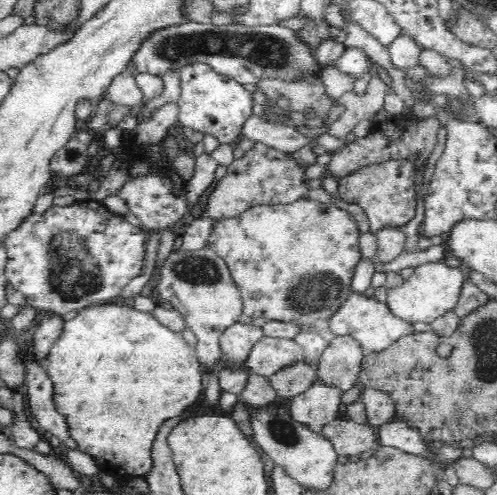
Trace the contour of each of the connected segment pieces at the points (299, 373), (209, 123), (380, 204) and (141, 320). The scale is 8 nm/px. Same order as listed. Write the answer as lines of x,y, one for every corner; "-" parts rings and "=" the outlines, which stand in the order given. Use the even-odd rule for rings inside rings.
304,360
282,367
268,376
278,399
288,400
291,396
302,392
316,376
315,366
=
206,63
184,64
176,71
180,81
178,82
180,85
178,123
202,133
212,133
222,144
235,144
238,136
241,135
239,130
242,120
252,113
254,101
251,94
246,92
236,80
220,74
212,65
=
405,159
384,160
374,164
358,167
347,175
336,178
338,182
338,199
359,204
369,220
370,232
380,225
392,223
404,226
416,212
414,199
414,176
412,163
=
113,301
104,304
94,304
78,310
74,318
65,320
63,323
63,332
51,344
46,356
45,365
49,377
53,382
53,403
55,404
57,413
63,416
68,439
72,440
77,449
92,455
98,468
113,477
142,476
149,469
148,466
150,466
148,448
150,448
150,440
154,438
154,432
156,432
158,424
164,418
170,418
170,416
180,414
196,398
196,394
202,391
201,376
198,372
199,366
193,347
186,343
181,333
166,328
152,313
134,308
130,302

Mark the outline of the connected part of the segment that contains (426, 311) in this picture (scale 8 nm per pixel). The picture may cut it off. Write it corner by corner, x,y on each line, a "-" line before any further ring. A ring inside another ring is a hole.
446,256
416,265
414,272
404,280
403,285
390,291
387,304
394,314
408,323
422,321
430,324
443,312
452,310
456,306
467,279
467,270
463,267
450,266
446,262

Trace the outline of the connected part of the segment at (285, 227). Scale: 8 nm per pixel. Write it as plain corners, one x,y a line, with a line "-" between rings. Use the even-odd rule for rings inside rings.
304,198
290,204
254,205
238,216
213,221
210,230
208,231
208,236
206,237
205,246
212,250
212,252
215,252
216,256
224,262
234,286
241,295
243,304
242,312
244,312
244,316
250,316
252,318
258,317
260,320
276,320
281,323
295,325
296,328
307,331
309,329
313,330
313,325
316,324
317,320
329,320
329,317
344,304
346,298
349,296
350,290
352,289
352,279
355,268
362,257
359,247
360,235
361,232
358,229
358,225
356,225
354,217
346,210
342,210
342,208
336,206
335,202
321,203

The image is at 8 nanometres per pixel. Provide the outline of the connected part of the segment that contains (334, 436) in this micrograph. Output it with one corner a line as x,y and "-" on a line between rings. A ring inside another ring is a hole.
344,417
325,422
320,433
332,443
337,454
342,456
360,455
379,446
373,426
356,424

